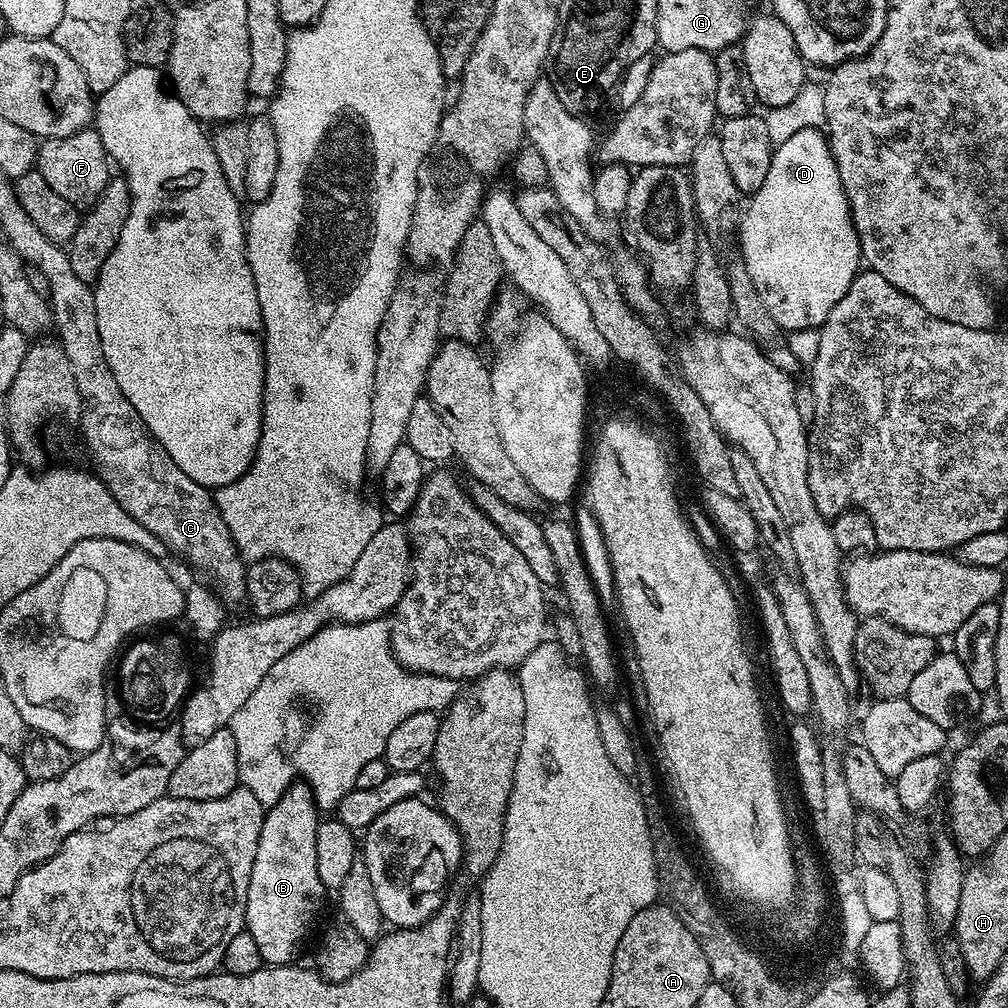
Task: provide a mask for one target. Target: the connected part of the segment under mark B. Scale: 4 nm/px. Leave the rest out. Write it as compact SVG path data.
M294 782L264 813L262 834L258 834L258 854L246 894L244 923L250 938L262 953L265 965L288 966L304 940L304 931L316 920L324 904L326 889L318 878L316 831L322 813L316 806L312 787Z

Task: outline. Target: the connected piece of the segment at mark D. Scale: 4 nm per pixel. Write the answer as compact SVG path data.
M807 128L806 130L798 130L798 134L794 134L794 138L788 138L786 142L775 145L772 161L770 162L770 171L766 174L766 182L762 182L762 186L756 192L751 193L749 200L752 201L749 202L748 209L744 212L744 221L740 224L741 254L739 255L742 257L750 277L754 280L758 297L766 304L766 309L770 312L770 318L774 318L778 328L785 333L806 330L807 328L819 329L820 325L826 322L830 310L834 310L834 306L838 306L838 302L842 302L846 290L850 290L854 278L862 268L860 239L856 233L856 228L852 225L848 199L844 193L842 182L838 178L838 166L834 162L832 151L828 148L827 135L816 128Z

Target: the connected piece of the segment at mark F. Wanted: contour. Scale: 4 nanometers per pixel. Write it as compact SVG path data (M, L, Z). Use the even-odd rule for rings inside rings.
M92 126L66 137L45 139L37 147L34 168L42 174L42 178L46 178L46 183L56 193L66 198L66 202L81 210L87 210L95 204L102 190L106 190L110 179L108 152L102 138Z

